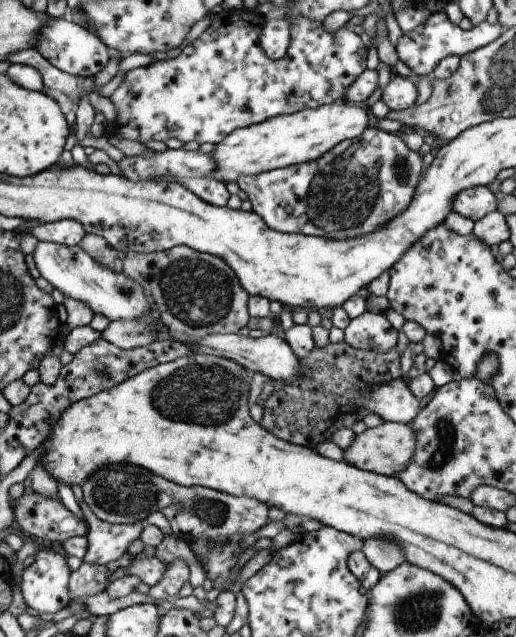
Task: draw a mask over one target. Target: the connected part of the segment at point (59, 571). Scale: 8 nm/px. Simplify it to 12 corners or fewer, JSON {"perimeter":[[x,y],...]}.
{"perimeter":[[40,549],[20,576],[24,603],[38,613],[66,607],[65,557]]}

